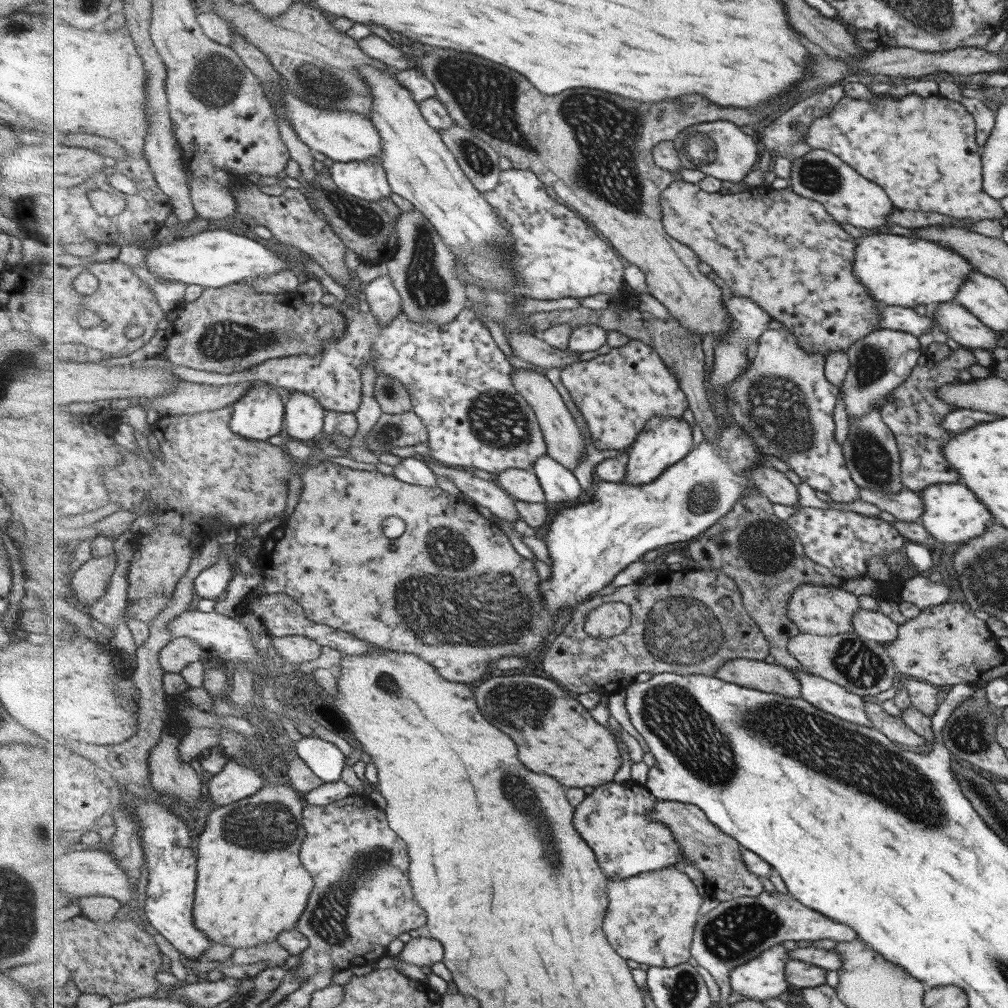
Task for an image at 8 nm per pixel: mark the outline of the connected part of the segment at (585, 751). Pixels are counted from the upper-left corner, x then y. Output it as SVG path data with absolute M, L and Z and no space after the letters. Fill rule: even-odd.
M498 676L487 679L475 692L479 708L483 708L483 716L491 720L497 728L503 728L509 736L515 736L519 744L519 756L523 756L523 764L533 772L543 772L555 776L567 788L585 788L585 786L601 786L615 780L617 770L623 766L623 756L613 734L601 726L587 708L573 698L573 694L553 678L541 676Z

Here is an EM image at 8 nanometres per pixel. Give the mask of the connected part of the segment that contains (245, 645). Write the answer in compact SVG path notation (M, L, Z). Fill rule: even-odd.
M189 610L171 620L168 629L174 638L186 636L192 638L202 646L203 650L216 652L219 658L228 661L230 664L237 661L247 661L259 665L262 668L261 658L257 650L253 647L253 638L247 628L229 616L217 614L217 612L201 612L201 610Z

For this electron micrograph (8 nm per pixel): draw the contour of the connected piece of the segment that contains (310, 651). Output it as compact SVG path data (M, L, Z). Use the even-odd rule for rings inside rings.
M273 636L271 643L291 669L303 662L310 664L317 656L321 656L322 645L307 636Z

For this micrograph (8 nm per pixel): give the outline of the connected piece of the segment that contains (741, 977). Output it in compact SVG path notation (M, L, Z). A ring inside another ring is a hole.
M783 944L773 946L731 972L732 990L761 1002L779 998L789 988L787 962L791 960L793 956Z

